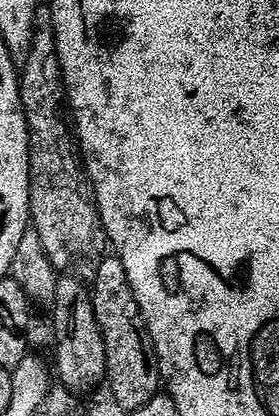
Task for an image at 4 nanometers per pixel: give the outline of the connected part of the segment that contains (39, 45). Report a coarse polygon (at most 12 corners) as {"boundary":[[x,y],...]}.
{"boundary":[[50,22],[18,68],[29,216],[51,266],[109,251]]}

